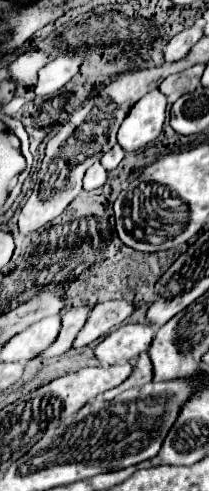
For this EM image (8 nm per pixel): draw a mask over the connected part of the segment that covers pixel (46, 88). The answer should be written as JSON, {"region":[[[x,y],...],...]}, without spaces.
{"region":[[[62,54],[56,60],[48,62],[40,72],[38,72],[38,84],[34,88],[36,96],[56,96],[66,82],[78,72],[82,64],[82,58],[78,54]]]}

